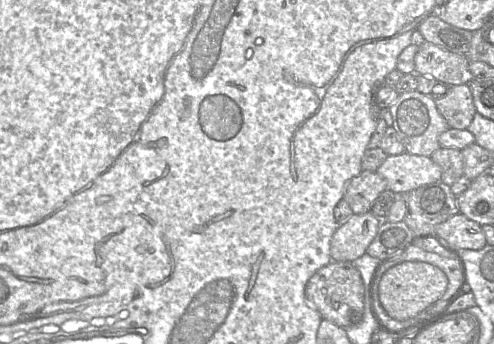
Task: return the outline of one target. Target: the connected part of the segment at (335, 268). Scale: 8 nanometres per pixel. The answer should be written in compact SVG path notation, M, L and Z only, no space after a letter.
M331 261L319 269L307 282L305 296L324 320L331 321L342 328L353 327L362 319L365 285L353 261Z

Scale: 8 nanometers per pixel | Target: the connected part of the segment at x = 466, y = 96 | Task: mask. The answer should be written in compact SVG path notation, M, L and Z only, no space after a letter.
M468 84L450 86L444 96L435 100L450 128L467 129L477 112Z

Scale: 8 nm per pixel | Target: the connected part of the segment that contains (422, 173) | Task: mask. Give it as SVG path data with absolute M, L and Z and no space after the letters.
M404 152L389 155L377 172L386 180L387 188L396 194L407 194L426 184L441 181L442 169L430 156Z

